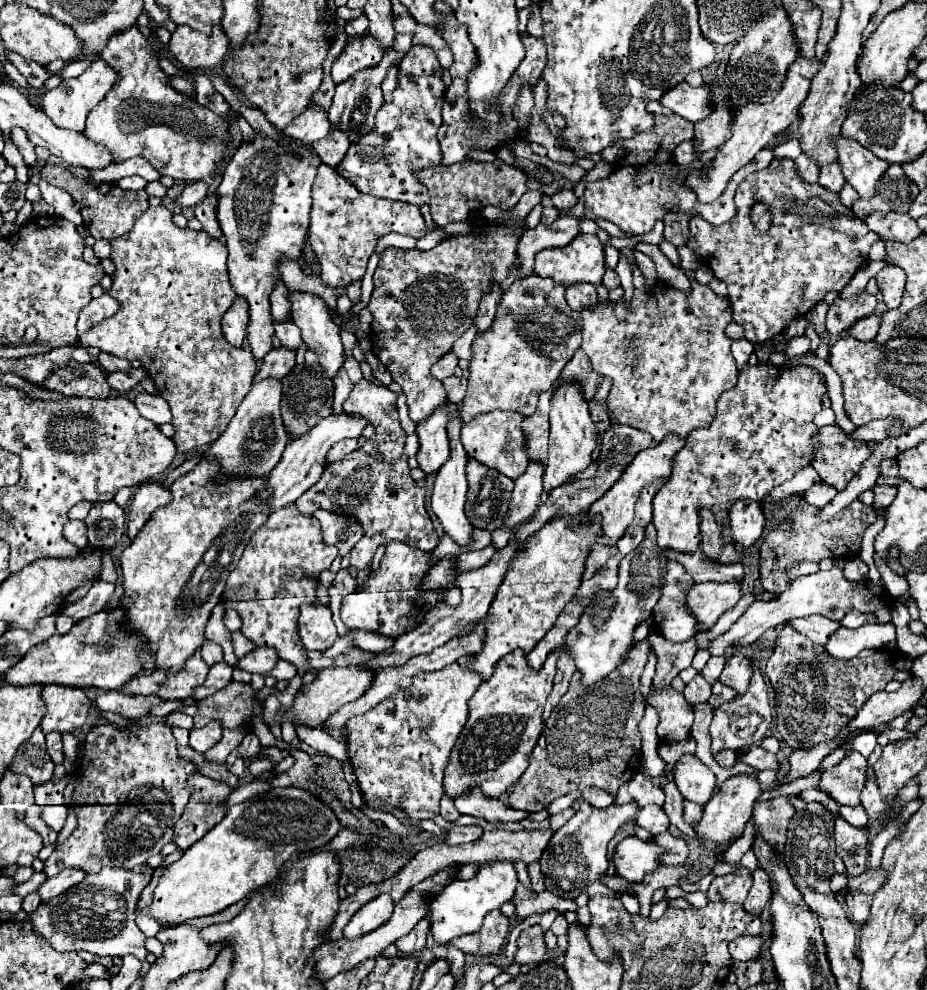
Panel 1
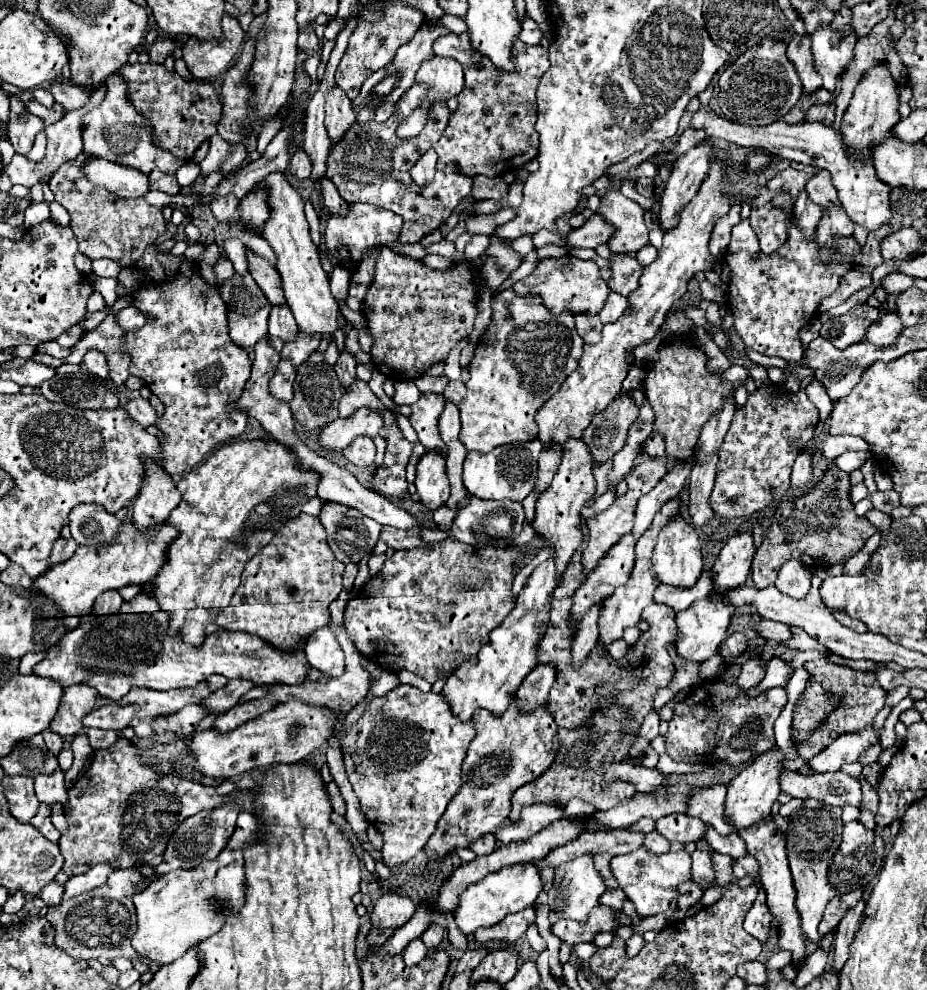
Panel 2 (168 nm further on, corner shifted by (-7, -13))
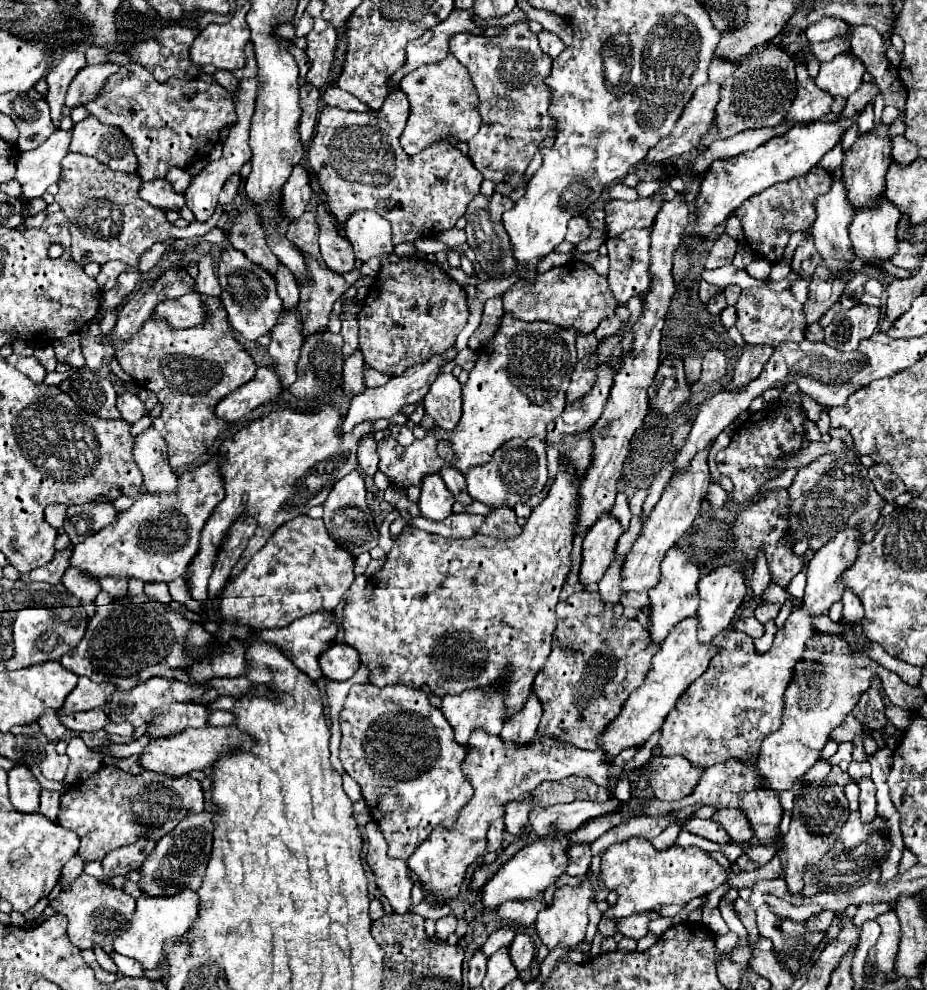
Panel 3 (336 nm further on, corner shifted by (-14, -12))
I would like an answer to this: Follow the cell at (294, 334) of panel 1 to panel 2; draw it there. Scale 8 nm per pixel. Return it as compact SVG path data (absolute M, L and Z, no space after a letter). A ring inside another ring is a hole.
M287 305L271 309L271 315L269 315L269 335L271 337L279 337L285 343L289 343L289 339L297 339L297 331L299 331L297 323Z

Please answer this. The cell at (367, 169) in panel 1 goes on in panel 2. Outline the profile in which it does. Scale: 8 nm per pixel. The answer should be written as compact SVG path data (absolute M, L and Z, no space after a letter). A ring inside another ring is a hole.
M413 83L413 87L405 91L403 97L397 101L395 115L389 121L365 123L365 125L353 123L353 127L347 131L343 141L329 151L329 159L327 159L327 177L335 183L339 195L347 203L371 203L389 209L405 219L405 227L401 231L399 243L417 243L421 241L423 235L435 231L439 223L443 223L449 217L449 213L459 205L459 201L471 193L471 185L473 185L471 177L467 185L467 179L461 177L453 163L449 163L445 171L437 171L433 181L423 189L411 181L409 175L411 165L415 165L415 161L427 149L431 149L431 145L443 135L451 117L447 101L437 99L429 107L429 119L421 135L413 139L397 139L397 127L419 107L421 99L425 99L425 87L421 87L421 83Z

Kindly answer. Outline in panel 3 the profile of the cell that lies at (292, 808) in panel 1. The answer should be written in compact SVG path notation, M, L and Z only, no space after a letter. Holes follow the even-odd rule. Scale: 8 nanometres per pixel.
M184 890L176 896L160 896L160 898L140 896L136 900L136 910L134 910L132 922L128 922L126 930L114 938L112 948L118 954L130 956L136 962L140 962L144 970L154 968L154 966L162 964L162 960L164 960L164 940L168 940L168 938L178 940L190 928L196 914L198 914L198 896L196 896L196 892L190 892L190 890Z

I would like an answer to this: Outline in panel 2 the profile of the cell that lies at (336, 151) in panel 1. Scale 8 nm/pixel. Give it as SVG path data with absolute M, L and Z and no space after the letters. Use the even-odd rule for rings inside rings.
M337 87L327 95L325 103L325 129L329 133L329 141L337 143L341 135L349 129L349 125L355 121L355 113L351 111L349 97Z

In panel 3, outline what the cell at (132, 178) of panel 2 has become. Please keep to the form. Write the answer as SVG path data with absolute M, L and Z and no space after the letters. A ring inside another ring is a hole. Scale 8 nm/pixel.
M168 180L144 182L140 190L140 198L162 210L180 210L186 204L184 194L178 194Z

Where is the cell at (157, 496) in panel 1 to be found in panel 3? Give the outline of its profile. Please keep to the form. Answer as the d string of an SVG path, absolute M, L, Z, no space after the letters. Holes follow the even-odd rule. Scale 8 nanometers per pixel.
M152 426L134 438L134 460L148 492L174 492L178 488L178 476L168 464L166 442Z

